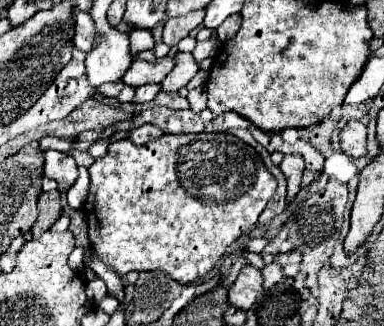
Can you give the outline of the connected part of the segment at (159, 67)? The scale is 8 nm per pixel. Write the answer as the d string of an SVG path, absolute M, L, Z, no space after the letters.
M169 55L163 59L157 59L155 63L135 59L133 65L127 69L123 81L135 87L141 87L147 83L161 83L173 67L175 67L175 57L169 57Z

